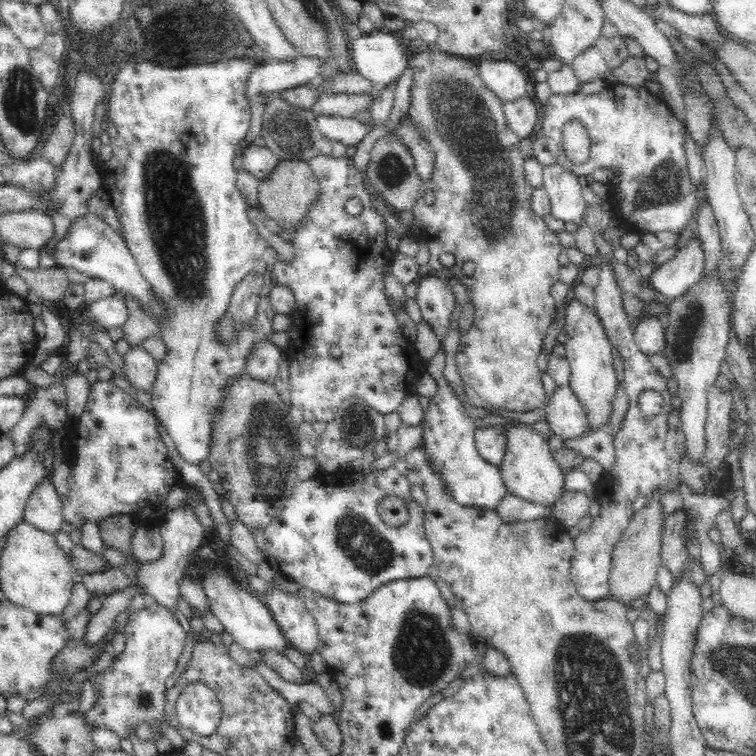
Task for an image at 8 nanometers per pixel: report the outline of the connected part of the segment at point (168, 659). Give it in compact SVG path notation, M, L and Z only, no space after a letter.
M146 602L144 608L131 612L126 625L126 644L123 653L102 674L91 678L91 683L101 692L96 704L84 714L84 720L91 726L107 726L119 737L127 737L129 727L137 727L140 721L160 721L164 716L165 682L175 670L178 658L186 642L187 633L174 611L156 602Z

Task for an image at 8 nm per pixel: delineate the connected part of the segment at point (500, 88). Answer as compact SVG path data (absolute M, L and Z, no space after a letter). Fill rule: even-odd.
M481 56L477 64L484 84L502 102L513 101L526 96L526 84L529 78L525 77L520 67L503 57L490 58Z

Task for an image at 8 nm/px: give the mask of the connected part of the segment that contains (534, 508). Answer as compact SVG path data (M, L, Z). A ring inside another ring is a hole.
M509 493L502 498L502 502L496 510L504 520L546 519L552 514L554 505L552 503L544 505L544 503L524 501L520 496Z

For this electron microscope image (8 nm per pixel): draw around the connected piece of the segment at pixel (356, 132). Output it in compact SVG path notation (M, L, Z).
M321 116L319 127L324 138L354 146L372 130L372 121L360 123L354 117Z

